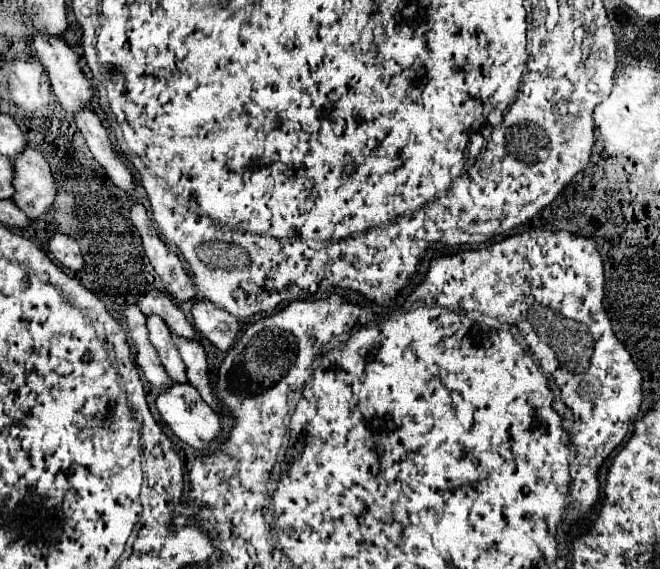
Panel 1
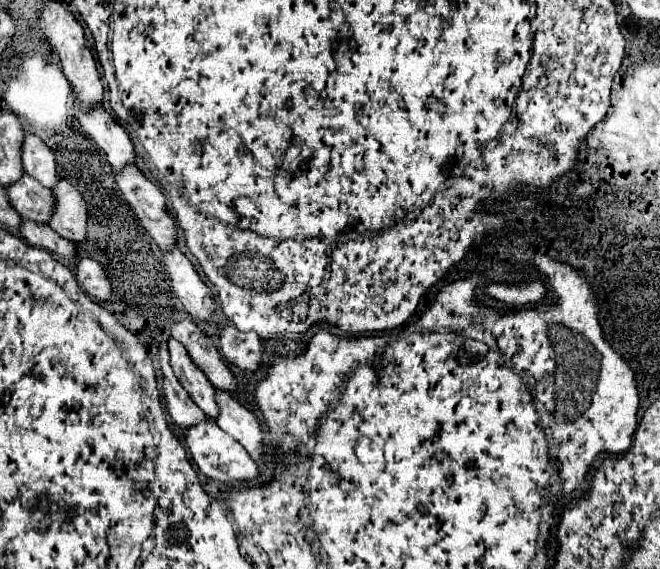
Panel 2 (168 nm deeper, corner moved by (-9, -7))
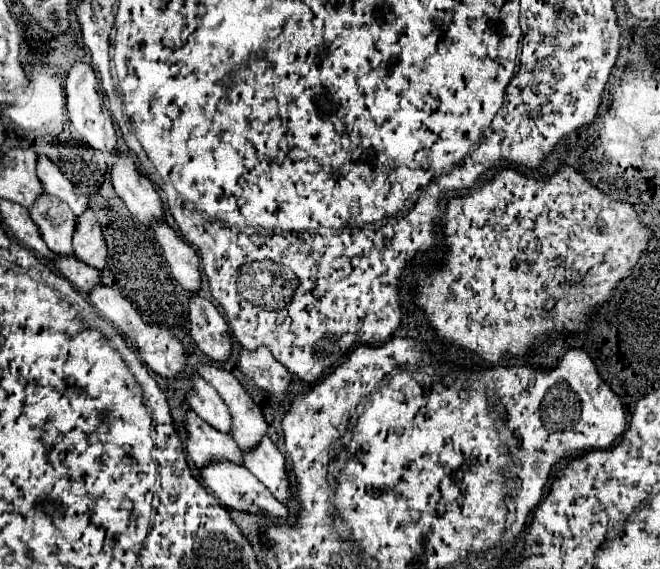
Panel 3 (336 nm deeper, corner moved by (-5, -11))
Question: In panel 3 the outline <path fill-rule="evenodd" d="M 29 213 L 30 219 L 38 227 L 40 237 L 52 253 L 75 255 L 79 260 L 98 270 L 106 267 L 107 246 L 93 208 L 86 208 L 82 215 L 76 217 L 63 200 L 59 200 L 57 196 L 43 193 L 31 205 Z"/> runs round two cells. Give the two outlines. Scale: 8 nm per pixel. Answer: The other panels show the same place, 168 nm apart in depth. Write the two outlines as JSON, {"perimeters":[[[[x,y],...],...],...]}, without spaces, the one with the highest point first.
{"perimeters":[[[[40,194],[29,208],[29,213],[52,253],[73,255],[71,237],[77,217],[63,200],[51,194]]],[[[86,208],[77,216],[71,244],[73,255],[79,260],[98,270],[106,267],[107,246],[93,208]]]]}

